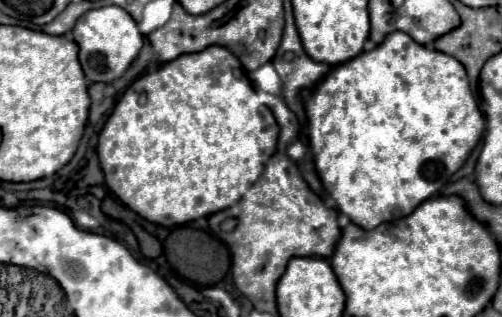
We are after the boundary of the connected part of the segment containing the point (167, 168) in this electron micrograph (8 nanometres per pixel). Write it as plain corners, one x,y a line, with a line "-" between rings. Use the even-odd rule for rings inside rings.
209,46
203,52
195,52
195,54
183,54
167,64
163,64
159,70
155,70
153,74
141,76
139,80
135,80
123,94
123,98
117,102
115,106
115,114
111,112
109,120
105,122
101,134
99,134
99,146
97,146
97,154
99,154
99,162
105,174
105,182
107,186
117,194
117,198
129,206
133,212
137,212
141,218
155,222
159,226
177,226
177,224
185,224
185,222
193,222
197,218
203,216
211,216
215,212
221,212
225,208
229,208
231,204
235,204
241,196
245,196
249,192
249,188
259,180
267,160
275,154
277,148
277,136
279,136
279,126
273,118
273,112
261,104
253,84
249,82
241,62
223,46

